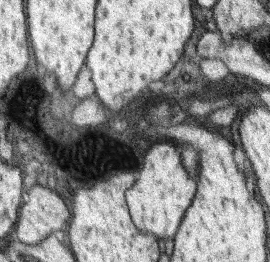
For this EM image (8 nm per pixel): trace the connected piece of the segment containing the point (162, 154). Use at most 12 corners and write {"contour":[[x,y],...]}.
{"contour":[[177,143],[152,146],[127,192],[136,228],[176,236],[199,193]]}

